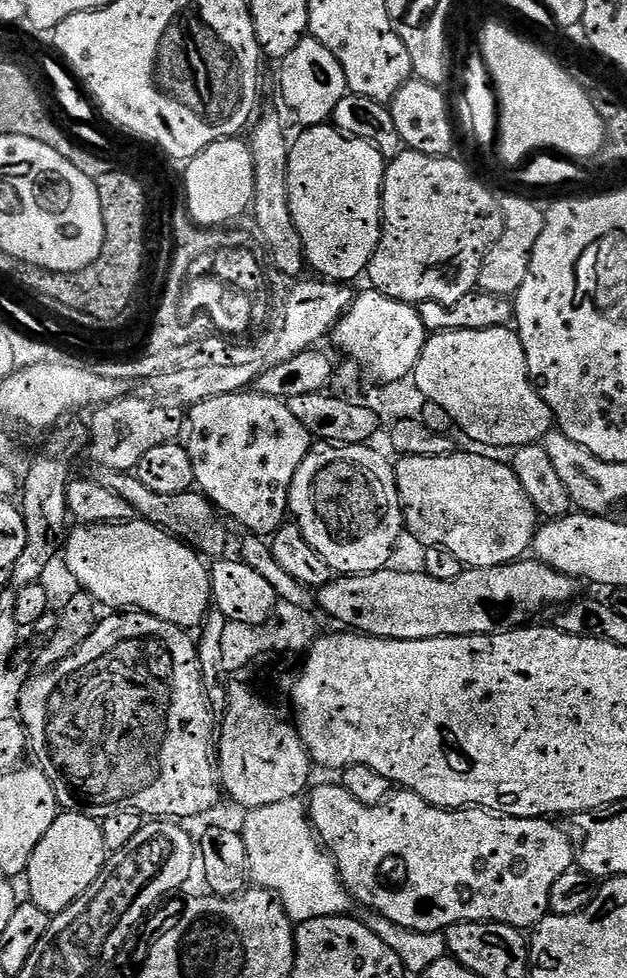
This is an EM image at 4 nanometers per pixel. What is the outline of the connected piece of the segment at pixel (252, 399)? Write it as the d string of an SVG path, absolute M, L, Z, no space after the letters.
M255 390L212 395L209 400L191 405L186 416L186 447L190 462L194 462L195 487L225 517L237 520L242 527L248 528L244 530L261 538L271 537L289 519L290 486L313 443L314 437L294 414L290 414L285 401Z

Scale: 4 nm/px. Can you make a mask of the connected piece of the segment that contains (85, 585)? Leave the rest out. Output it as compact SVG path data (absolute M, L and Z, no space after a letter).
M139 518L125 524L90 524L76 526L67 533L62 544L62 560L68 572L80 583L79 587L92 597L97 605L105 604L108 610L135 610L162 618L185 630L199 629L213 607L212 577L209 565L190 544L170 535L149 520Z

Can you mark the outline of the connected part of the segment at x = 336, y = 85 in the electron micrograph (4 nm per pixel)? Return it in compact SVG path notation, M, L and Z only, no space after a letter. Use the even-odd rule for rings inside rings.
M305 38L286 54L284 60L279 61L280 68L280 96L284 104L301 120L301 125L315 126L331 121L338 102L349 94L346 74L342 74L342 66L322 42Z

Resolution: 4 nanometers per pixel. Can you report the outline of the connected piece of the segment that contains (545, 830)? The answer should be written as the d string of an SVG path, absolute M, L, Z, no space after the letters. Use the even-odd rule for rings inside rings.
M339 783L324 784L321 788L313 787L312 800L307 801L308 815L320 843L332 854L336 862L336 868L340 871L342 882L346 890L352 895L357 905L365 904L369 913L377 916L385 916L390 922L394 922L403 928L409 928L415 932L444 932L452 924L465 924L467 920L479 920L493 924L508 924L511 928L521 930L531 929L540 923L545 916L549 915L548 903L550 902L550 890L554 890L554 882L562 878L574 864L574 844L572 840L559 828L559 823L548 818L539 820L515 820L512 816L501 816L487 810L469 808L467 810L449 810L447 808L436 808L433 804L427 804L422 798L418 798L416 792L407 790L397 791L395 794L383 800L378 806L370 806L358 802L354 794L350 794Z

